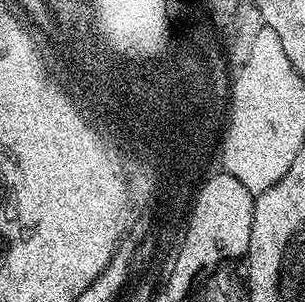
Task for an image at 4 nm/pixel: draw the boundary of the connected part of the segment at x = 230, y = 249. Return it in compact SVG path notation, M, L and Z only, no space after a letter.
M224 170L214 171L199 194L201 204L197 204L197 212L193 212L193 228L189 228L189 240L185 240L181 258L193 259L197 272L205 270L213 276L217 269L229 262L225 260L237 260L240 256L242 259L248 253L255 196L243 182L239 182L239 178Z

